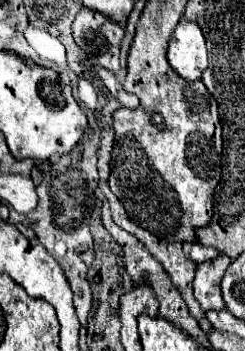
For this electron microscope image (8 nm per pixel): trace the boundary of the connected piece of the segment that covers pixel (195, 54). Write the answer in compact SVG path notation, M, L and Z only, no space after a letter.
M182 18L172 32L166 48L166 58L172 70L188 82L200 78L208 66L208 50L204 34L196 22Z

